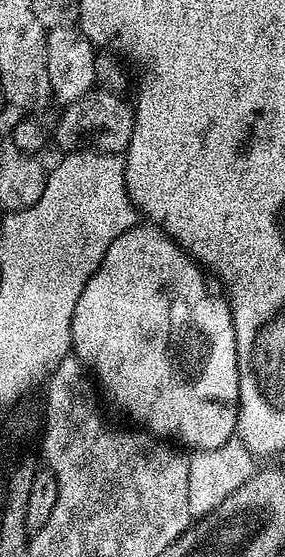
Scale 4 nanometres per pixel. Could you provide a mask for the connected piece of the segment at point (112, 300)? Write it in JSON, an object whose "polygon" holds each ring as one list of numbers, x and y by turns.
{"polygon":[[153,225,142,226,120,233,108,245,104,261,84,285,84,293,76,301,76,313,72,313,73,354,86,364,99,388,110,390,115,405,134,422,131,424,183,448,220,449,235,438,240,397,236,333,229,302,221,294,210,292,203,268,170,236]]}

